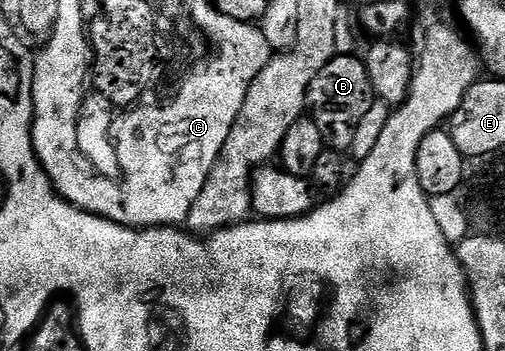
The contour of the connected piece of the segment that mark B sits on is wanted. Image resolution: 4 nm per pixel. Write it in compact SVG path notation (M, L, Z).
M339 53L316 75L308 88L306 108L308 116L320 128L323 147L327 150L349 151L356 137L360 120L367 115L369 106L376 101L374 89L368 80L366 63L361 57Z

